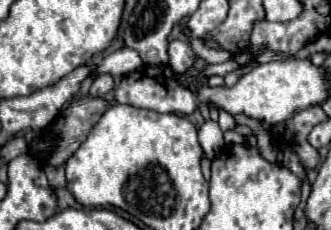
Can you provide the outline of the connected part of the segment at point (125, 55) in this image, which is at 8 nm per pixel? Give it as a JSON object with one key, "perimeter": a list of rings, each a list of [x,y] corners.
{"perimeter":[[[117,50],[101,60],[97,74],[113,74],[113,76],[125,76],[143,66],[139,54],[135,50]]]}

